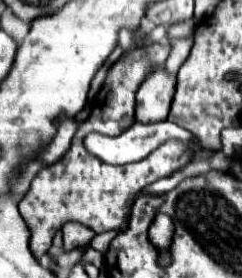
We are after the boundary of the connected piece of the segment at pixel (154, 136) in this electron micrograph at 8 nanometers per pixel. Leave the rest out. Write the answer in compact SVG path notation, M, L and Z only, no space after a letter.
M164 120L164 122L156 122L156 124L150 124L150 126L142 126L142 124L132 124L126 132L122 132L120 136L104 136L104 134L88 134L84 138L84 146L90 154L94 154L96 158L100 158L102 162L106 164L112 164L112 166L124 166L124 164L132 164L132 162L138 162L138 160L144 160L152 150L156 150L162 142L170 140L170 138L178 138L182 142L186 142L188 146L194 146L194 136L180 128L178 124L170 122L170 120Z

